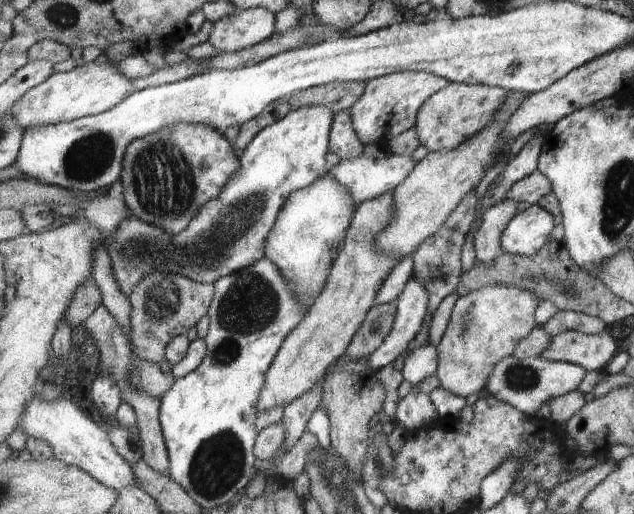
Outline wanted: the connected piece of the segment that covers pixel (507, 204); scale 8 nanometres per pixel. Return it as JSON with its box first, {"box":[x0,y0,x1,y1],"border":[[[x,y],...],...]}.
{"box":[473,199,518,268],"border":[[[504,199],[488,208],[481,218],[481,224],[473,238],[476,261],[486,265],[487,268],[502,254],[502,232],[506,225],[517,213],[518,201]]]}

